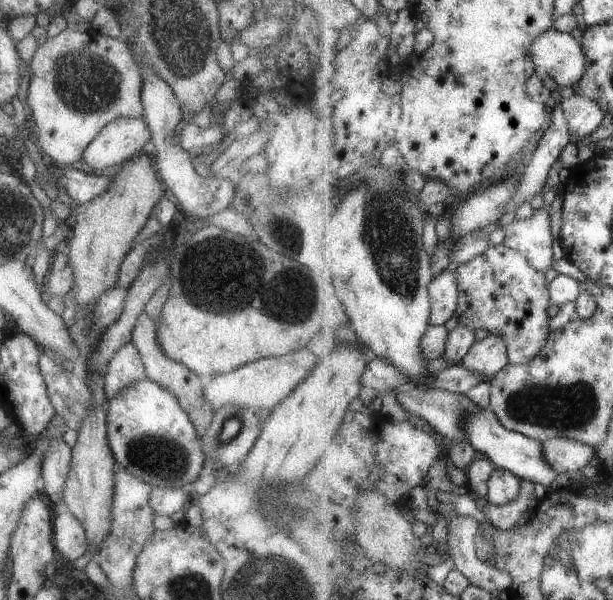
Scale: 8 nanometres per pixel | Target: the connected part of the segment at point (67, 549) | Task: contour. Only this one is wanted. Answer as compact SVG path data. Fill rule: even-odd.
M68 510L56 512L52 526L53 546L70 562L87 550L87 539L81 524Z

